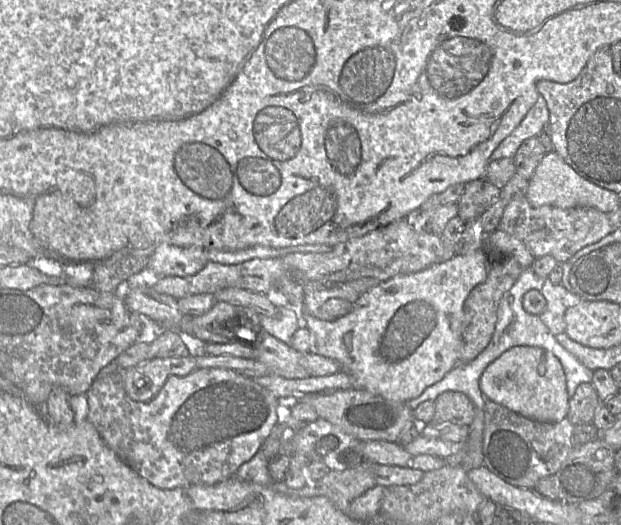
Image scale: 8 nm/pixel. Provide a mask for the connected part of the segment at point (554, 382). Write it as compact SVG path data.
M516 346L504 352L482 373L480 389L488 400L539 422L560 422L569 411L563 366L553 353L539 347Z

